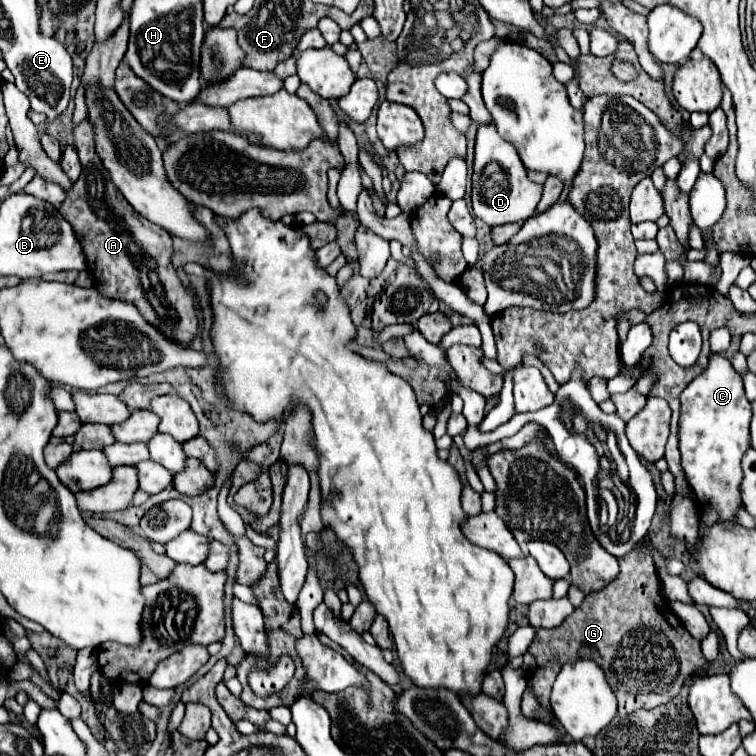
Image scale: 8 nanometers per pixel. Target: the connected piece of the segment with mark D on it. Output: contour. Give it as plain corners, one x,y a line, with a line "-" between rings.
479,125
477,129
477,141
475,141
475,161
473,161
473,211
475,215
485,221
487,225
495,227
495,225
505,225
505,223
523,223
525,219
529,219
531,215
535,215
537,211
537,203
541,201
541,189
543,185
529,181
527,171
519,159
519,155
515,153
513,145
509,145
507,141
501,139
501,135
497,133
495,125

